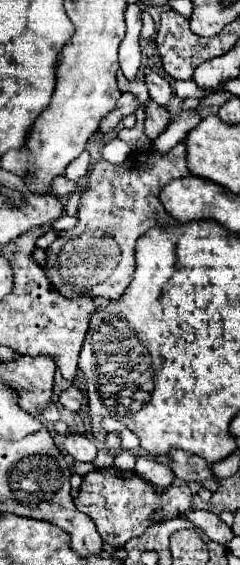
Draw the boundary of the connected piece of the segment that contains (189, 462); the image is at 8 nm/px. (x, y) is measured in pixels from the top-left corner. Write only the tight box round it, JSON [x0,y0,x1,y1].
[169,449,215,483]

